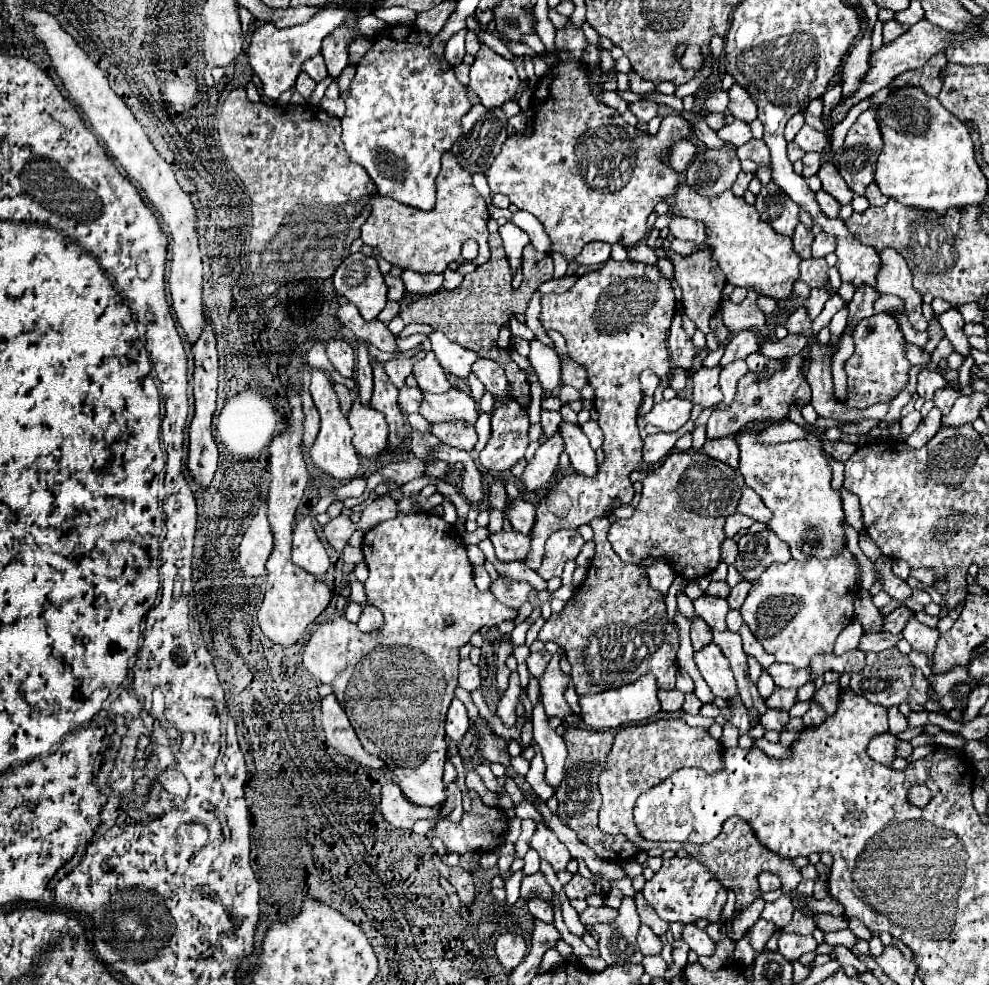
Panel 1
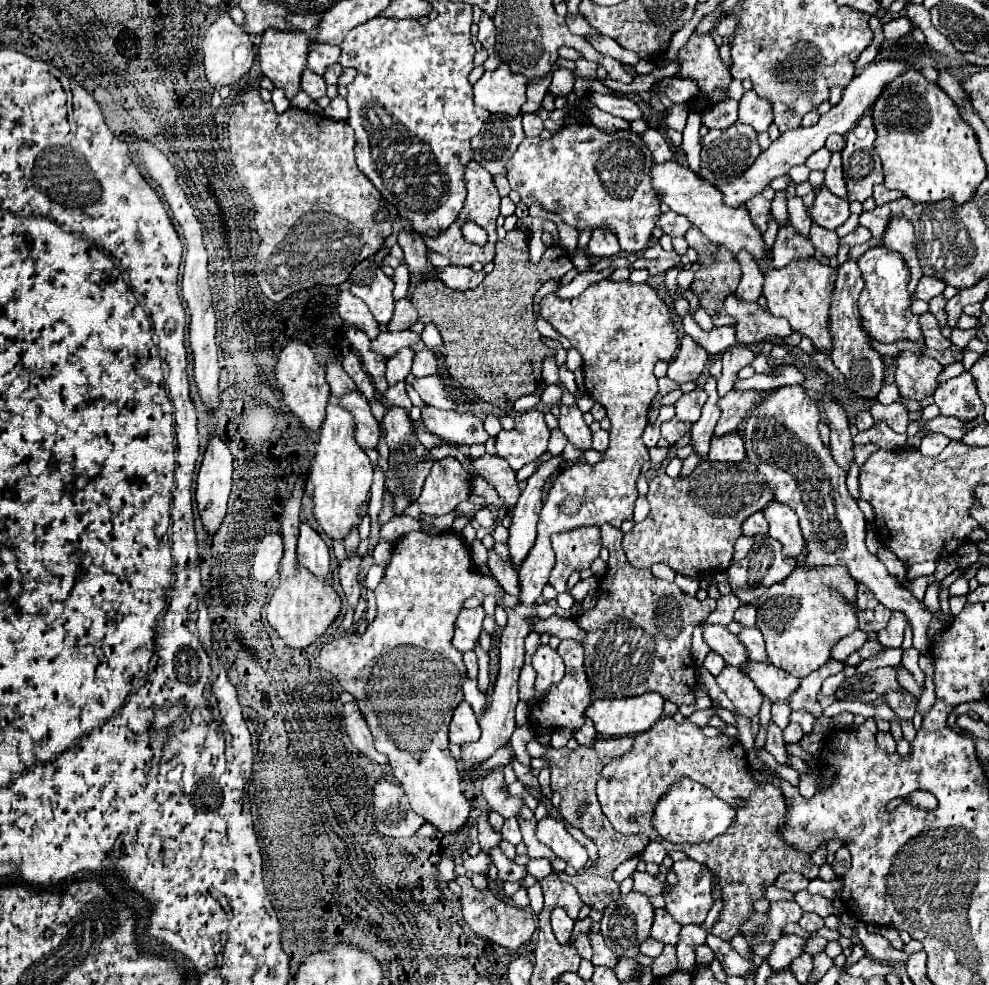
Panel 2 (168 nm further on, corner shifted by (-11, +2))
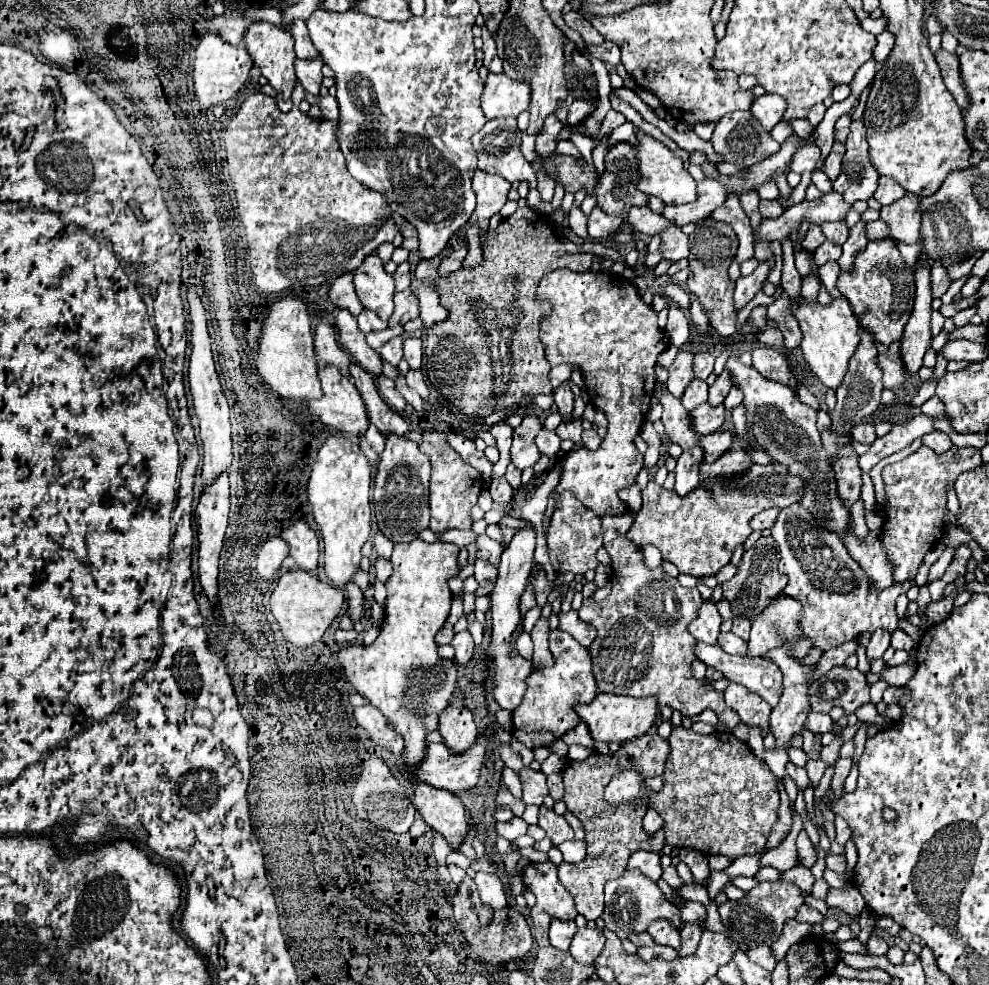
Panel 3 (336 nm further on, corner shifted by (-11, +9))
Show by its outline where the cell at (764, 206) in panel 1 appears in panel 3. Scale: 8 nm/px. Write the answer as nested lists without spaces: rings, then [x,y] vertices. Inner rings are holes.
[[[758,264],[754,274],[736,280],[736,290],[734,290],[734,308],[736,308],[736,312],[742,310],[754,298],[754,294],[762,290],[762,282],[766,278],[768,278],[768,266]]]

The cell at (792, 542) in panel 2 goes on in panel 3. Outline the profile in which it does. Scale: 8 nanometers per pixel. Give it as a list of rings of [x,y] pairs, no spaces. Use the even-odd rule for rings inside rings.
[[[800,504],[788,506],[780,512],[778,522],[772,528],[772,538],[780,548],[780,574],[788,576],[784,596],[794,598],[802,604],[800,630],[812,640],[814,648],[830,650],[844,642],[858,638],[864,632],[878,628],[894,632],[898,626],[896,598],[914,586],[910,582],[896,582],[884,590],[882,596],[872,596],[872,582],[856,560],[848,554],[838,534],[820,526],[814,516]]]

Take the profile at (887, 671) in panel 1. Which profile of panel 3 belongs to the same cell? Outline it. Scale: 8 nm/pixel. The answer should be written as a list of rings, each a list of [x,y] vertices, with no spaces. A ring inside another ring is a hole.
[[[834,666],[828,674],[810,684],[810,712],[828,714],[834,706],[840,706],[846,710],[846,714],[852,714],[856,708],[870,702],[868,690],[866,676],[860,670]]]

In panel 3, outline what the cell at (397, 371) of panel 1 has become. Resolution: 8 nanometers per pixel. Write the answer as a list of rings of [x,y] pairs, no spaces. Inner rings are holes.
[[[394,336],[390,338],[382,348],[380,348],[380,356],[382,360],[390,362],[392,366],[398,366],[398,362],[402,360],[402,336]]]

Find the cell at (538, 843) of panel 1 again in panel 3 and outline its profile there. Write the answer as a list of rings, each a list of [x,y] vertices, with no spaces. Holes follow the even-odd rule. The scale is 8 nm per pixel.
[[[540,806],[540,814],[538,814],[538,826],[552,838],[554,846],[562,844],[564,840],[574,840],[574,830],[570,828],[570,824],[564,820],[564,816],[558,816],[554,810]]]

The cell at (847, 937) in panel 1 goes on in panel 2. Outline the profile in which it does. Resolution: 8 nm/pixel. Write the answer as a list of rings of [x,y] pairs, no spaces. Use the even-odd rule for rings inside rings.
[[[814,935],[808,943],[806,943],[806,953],[810,953],[810,955],[816,955],[816,953],[820,953],[820,951],[824,951],[826,949],[826,945],[828,945],[828,941],[824,939],[824,937],[820,937],[820,935]]]

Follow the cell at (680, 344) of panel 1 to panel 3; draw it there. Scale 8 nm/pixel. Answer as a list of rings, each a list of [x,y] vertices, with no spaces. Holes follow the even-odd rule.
[[[680,350],[678,356],[676,356],[676,360],[672,362],[672,366],[668,368],[670,378],[668,378],[668,382],[666,382],[666,388],[668,388],[676,398],[682,398],[686,386],[694,380],[694,374],[692,374],[692,358],[694,358],[692,352]]]

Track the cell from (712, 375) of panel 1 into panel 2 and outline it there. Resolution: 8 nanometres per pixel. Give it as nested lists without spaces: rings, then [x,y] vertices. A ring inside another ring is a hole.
[[[708,375],[704,391],[708,393],[708,401],[706,401],[706,405],[702,409],[700,419],[692,425],[690,443],[696,447],[696,453],[700,453],[704,459],[708,459],[706,449],[710,447],[710,439],[714,435],[714,427],[716,427],[716,423],[720,419],[720,409],[718,409],[720,395],[718,395],[718,389],[716,389],[716,377]]]

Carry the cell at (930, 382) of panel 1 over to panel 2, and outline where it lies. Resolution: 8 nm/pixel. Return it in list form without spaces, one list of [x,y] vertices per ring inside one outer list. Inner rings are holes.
[[[904,351],[898,357],[898,367],[896,367],[896,385],[900,397],[916,401],[932,397],[940,385],[938,383],[940,371],[942,365],[936,359],[916,357],[916,353]]]

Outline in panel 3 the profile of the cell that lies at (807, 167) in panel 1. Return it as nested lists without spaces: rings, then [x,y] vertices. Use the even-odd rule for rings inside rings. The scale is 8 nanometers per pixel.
[[[802,142],[798,146],[798,150],[794,152],[792,156],[792,162],[790,162],[790,170],[796,172],[796,174],[802,174],[802,172],[812,172],[816,162],[820,158],[820,148],[812,142]]]

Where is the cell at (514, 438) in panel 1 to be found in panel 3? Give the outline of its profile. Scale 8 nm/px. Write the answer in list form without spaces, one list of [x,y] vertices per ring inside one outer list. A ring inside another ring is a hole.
[[[526,416],[524,422],[514,430],[514,442],[512,442],[510,454],[512,454],[512,464],[518,470],[524,470],[538,462],[540,452],[534,444],[534,438],[540,432],[540,428],[542,426],[536,416]]]

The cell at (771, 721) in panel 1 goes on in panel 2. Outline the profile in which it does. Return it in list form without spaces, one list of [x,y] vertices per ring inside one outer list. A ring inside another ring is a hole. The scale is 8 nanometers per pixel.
[[[788,723],[784,729],[786,743],[798,743],[802,739],[802,727],[798,723]]]

